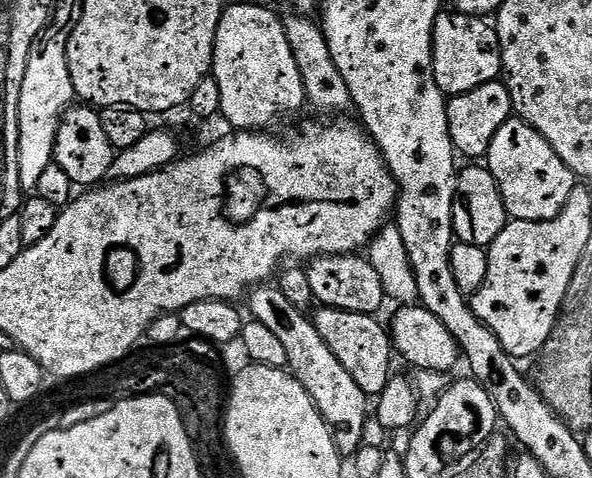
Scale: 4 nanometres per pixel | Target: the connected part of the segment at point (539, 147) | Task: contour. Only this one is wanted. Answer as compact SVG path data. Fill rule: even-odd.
M517 117L510 118L500 133L492 137L484 163L504 197L506 213L511 220L539 223L555 219L576 186L576 176L570 172L568 165L564 165L564 161L560 161L560 157L556 157L552 145L548 145L548 141L544 141L532 125Z

